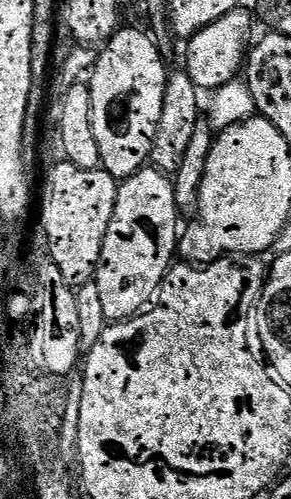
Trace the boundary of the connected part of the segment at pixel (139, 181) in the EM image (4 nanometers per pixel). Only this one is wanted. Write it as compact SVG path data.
M146 167L140 169L135 175L124 178L118 184L115 211L111 215L107 235L103 239L103 251L95 274L106 322L127 321L130 317L137 316L156 298L157 288L161 286L162 279L169 274L179 249L177 220L179 220L179 214L170 174Z

